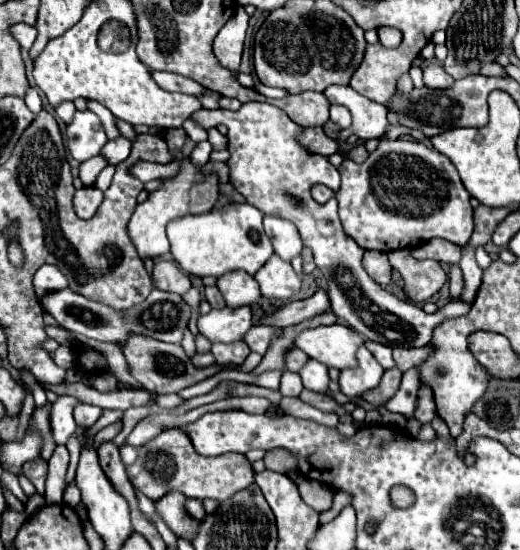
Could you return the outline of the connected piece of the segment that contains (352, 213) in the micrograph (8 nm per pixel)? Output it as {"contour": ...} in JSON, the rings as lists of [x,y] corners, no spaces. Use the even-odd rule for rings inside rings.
{"contour":[[[381,137],[377,149],[367,161],[359,165],[345,159],[339,165],[339,173],[341,189],[335,195],[339,201],[339,219],[343,231],[361,249],[389,253],[395,249],[413,249],[431,239],[451,241],[462,249],[459,266],[465,287],[459,301],[473,303],[481,285],[483,269],[477,264],[475,249],[469,245],[473,235],[471,195],[447,157],[421,141],[391,141]]]}

